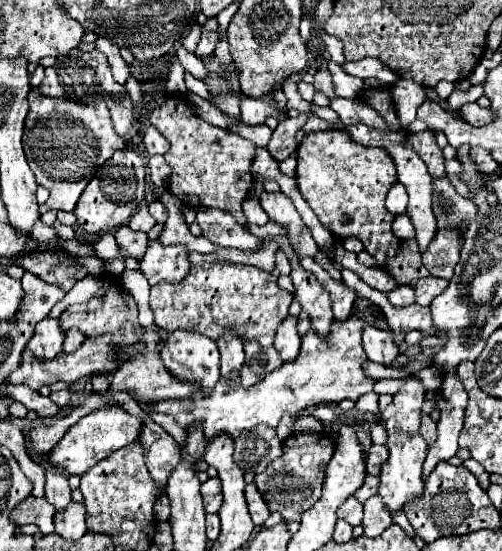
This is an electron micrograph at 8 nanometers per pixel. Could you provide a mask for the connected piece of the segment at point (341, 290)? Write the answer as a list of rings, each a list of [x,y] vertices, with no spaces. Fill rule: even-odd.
[[[303,257],[301,259],[301,267],[311,271],[319,283],[323,283],[323,287],[329,291],[331,295],[331,301],[333,301],[333,315],[335,315],[335,321],[345,321],[349,315],[351,315],[351,309],[353,309],[353,299],[355,299],[355,291],[349,289],[347,285],[343,283],[335,283],[329,273],[325,269],[321,269],[315,259],[311,257]]]

